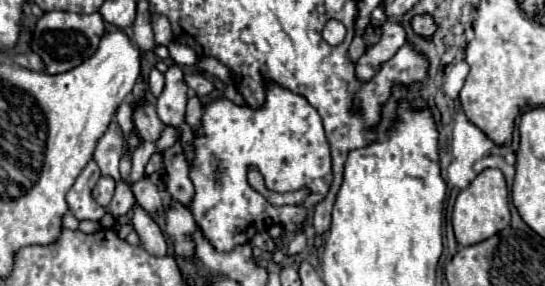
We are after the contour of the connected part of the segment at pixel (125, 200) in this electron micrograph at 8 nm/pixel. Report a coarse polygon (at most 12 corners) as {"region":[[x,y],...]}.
{"region":[[119,180],[107,212],[123,216],[135,196],[127,180]]}

